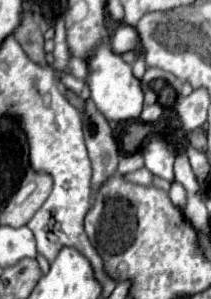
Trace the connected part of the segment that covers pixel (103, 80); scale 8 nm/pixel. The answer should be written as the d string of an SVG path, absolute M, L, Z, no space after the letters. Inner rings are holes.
M106 44L96 48L94 56L88 60L88 78L86 84L90 88L90 98L96 102L98 110L114 122L122 122L128 118L138 118L144 108L144 92L142 82L132 74L132 66L122 60L120 54L112 52Z

